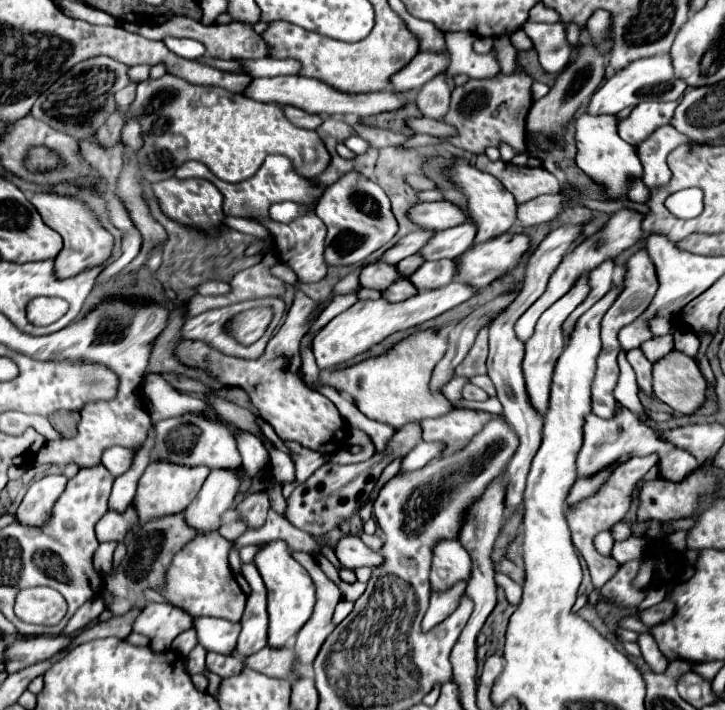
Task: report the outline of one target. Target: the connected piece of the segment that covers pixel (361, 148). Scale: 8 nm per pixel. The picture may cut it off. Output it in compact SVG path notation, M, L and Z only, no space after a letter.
M351 136L347 138L343 144L347 146L355 154L362 154L369 148L369 143L360 136Z

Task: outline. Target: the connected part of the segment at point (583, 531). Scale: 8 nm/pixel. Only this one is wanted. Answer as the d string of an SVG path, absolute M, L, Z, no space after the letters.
M650 453L650 455L644 455L644 457L632 457L620 465L616 465L616 469L612 469L610 477L606 479L606 483L594 493L590 495L588 499L576 503L576 505L570 505L566 509L566 519L568 519L568 527L572 531L572 543L576 547L576 553L586 561L588 565L588 571L590 571L590 577L592 577L592 583L596 589L600 589L604 583L608 583L612 579L612 575L616 573L618 569L618 563L612 559L612 557L602 557L600 553L596 553L594 545L592 545L592 539L596 533L600 531L606 531L610 529L614 523L622 521L624 515L628 513L630 505L632 505L632 493L638 485L638 481L648 473L648 469L652 465L658 463L658 455L656 453Z

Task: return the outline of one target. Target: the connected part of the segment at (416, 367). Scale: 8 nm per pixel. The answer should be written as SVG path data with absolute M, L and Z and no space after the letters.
M422 329L410 337L394 343L386 353L364 359L340 371L330 371L320 377L320 385L334 387L344 393L368 419L398 429L408 421L422 421L428 417L440 417L452 411L452 405L442 395L432 395L428 381L434 365L444 357L448 339L438 329Z

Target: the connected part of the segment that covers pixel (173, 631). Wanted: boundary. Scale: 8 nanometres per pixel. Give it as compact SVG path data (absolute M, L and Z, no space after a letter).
M150 603L134 623L134 631L152 639L152 649L170 649L172 639L194 627L194 619L180 607L170 603Z

